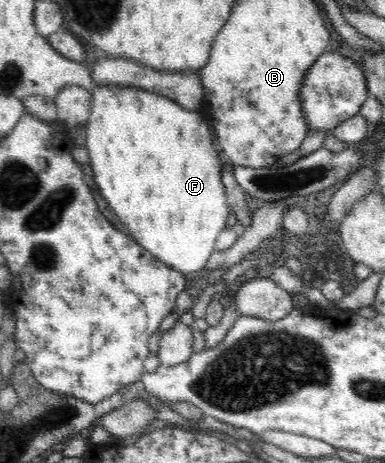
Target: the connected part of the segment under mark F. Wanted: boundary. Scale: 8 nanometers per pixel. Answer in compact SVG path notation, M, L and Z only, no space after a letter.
M116 84L115 86L103 86L103 88L96 86L95 89L92 89L91 114L89 122L86 124L84 146L87 148L90 162L87 170L94 178L95 184L98 186L98 192L100 192L103 200L107 202L115 216L123 222L125 228L131 232L130 237L132 240L141 248L144 248L145 251L155 256L155 258L159 258L163 265L167 265L167 267L181 273L183 276L206 269L206 265L215 251L219 233L227 226L227 218L232 213L231 208L228 206L226 188L221 176L223 163L219 153L213 147L215 144L216 142L213 141L213 136L211 135L211 128L209 128L209 124L201 114L195 110L183 108L179 103L166 96L155 92L147 92L140 88L116 86Z

